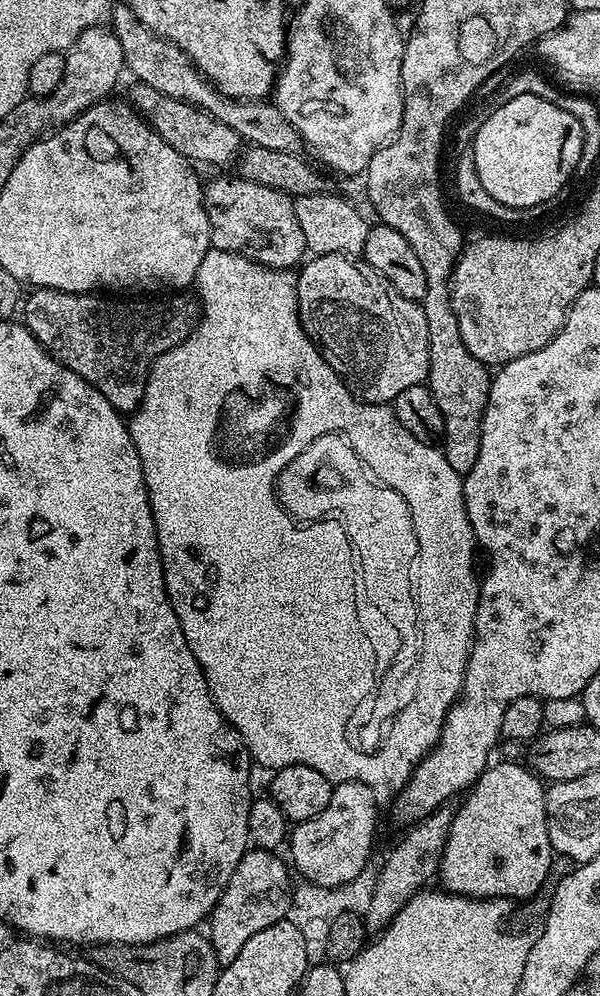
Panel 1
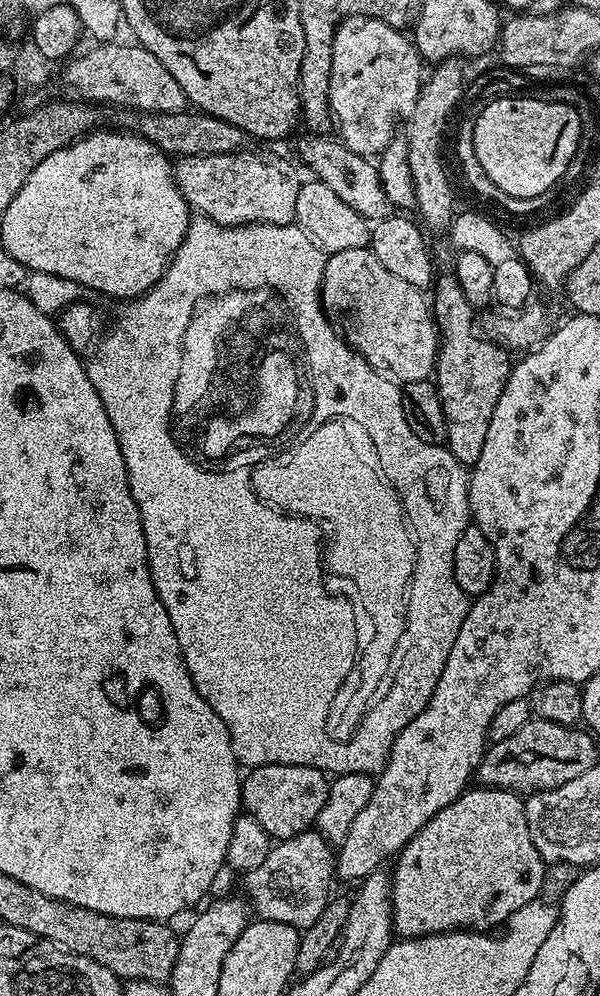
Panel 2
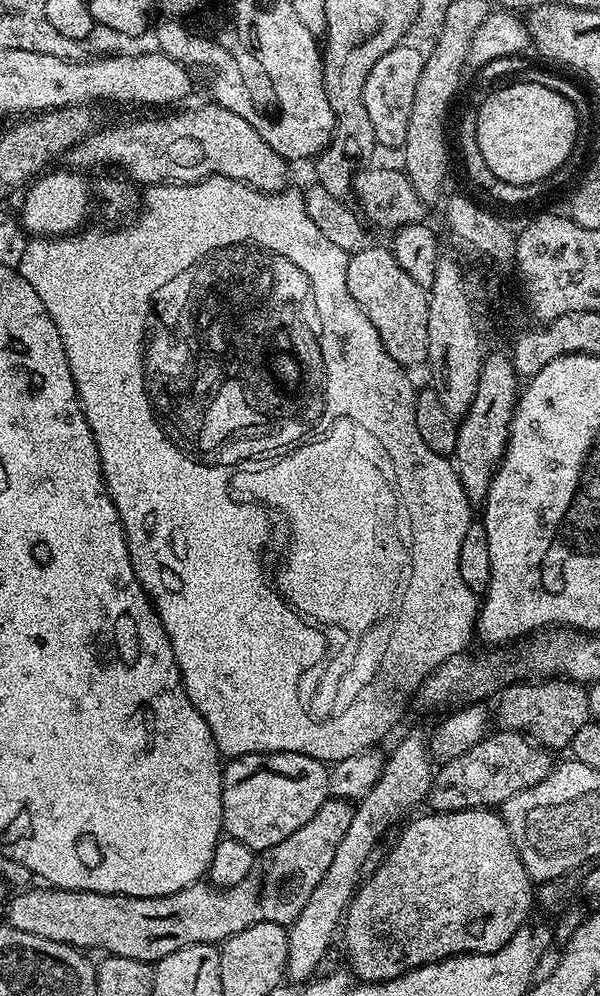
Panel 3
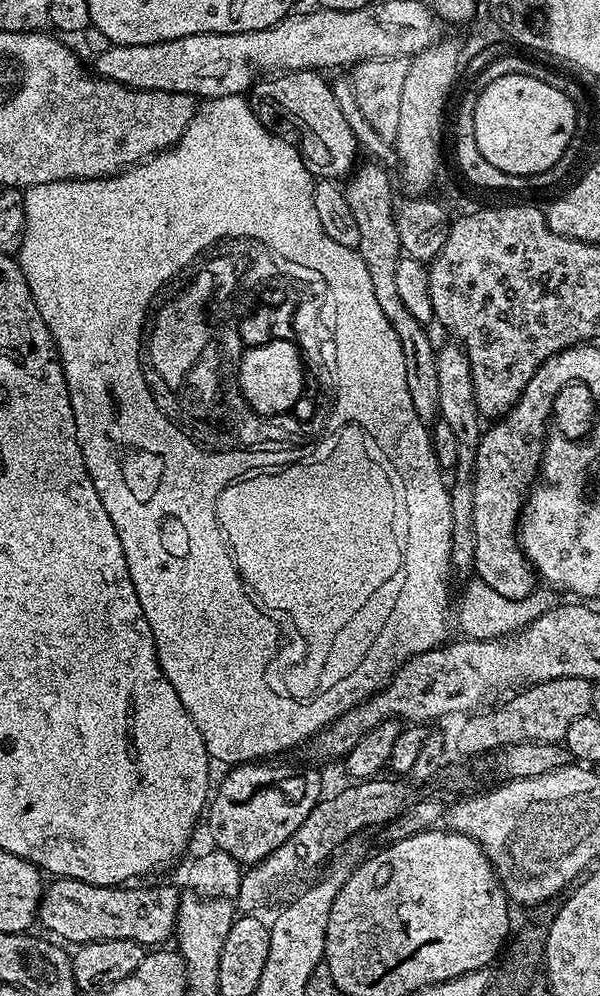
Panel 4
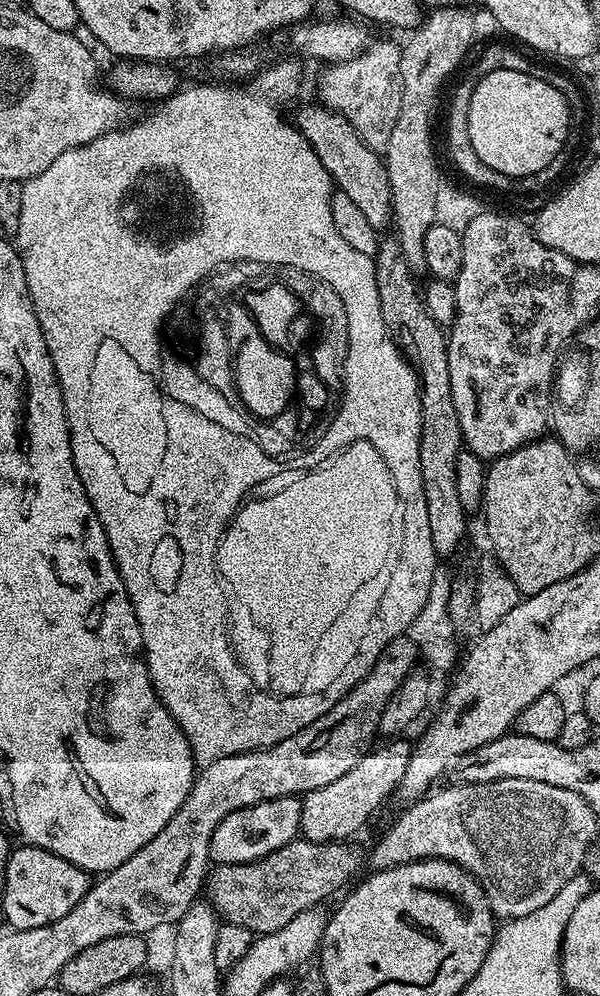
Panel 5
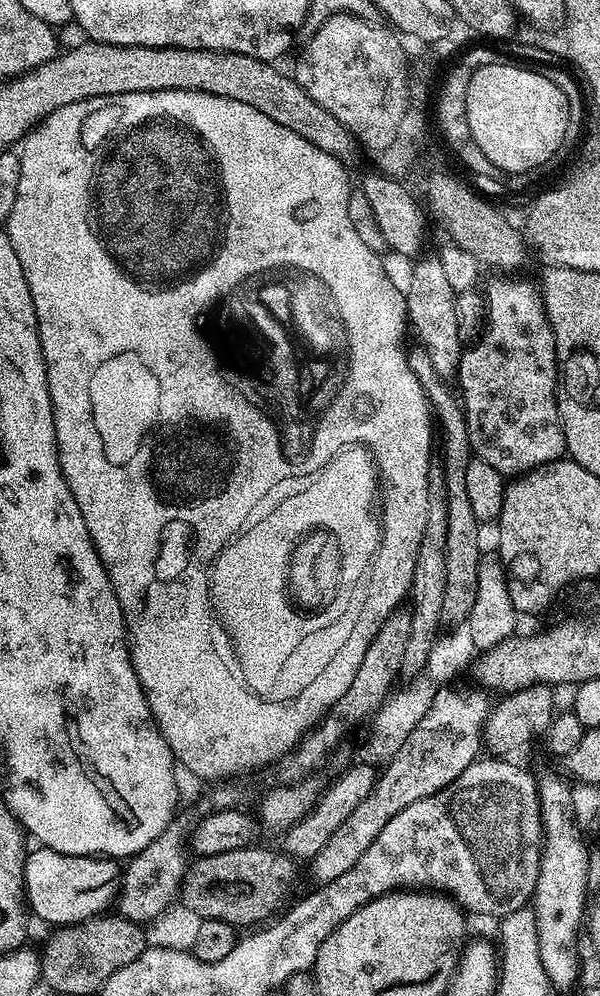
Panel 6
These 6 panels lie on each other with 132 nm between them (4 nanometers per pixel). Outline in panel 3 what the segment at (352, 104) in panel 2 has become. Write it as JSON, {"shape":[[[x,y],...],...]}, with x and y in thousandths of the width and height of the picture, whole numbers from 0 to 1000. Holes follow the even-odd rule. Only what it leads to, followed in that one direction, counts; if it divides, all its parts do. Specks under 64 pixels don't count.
{"shape":[[[668,46],[637,54],[623,62],[607,83],[607,105],[617,114],[617,127],[623,127],[628,146],[635,150],[672,150],[677,143],[677,127],[683,122],[683,106],[690,102],[690,90],[703,74],[708,53],[693,48]]]}

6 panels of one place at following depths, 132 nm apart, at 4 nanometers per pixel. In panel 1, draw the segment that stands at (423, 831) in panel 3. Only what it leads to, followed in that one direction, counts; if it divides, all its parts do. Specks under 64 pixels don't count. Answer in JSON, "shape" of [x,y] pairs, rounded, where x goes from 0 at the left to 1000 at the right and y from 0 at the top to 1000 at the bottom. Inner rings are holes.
{"shape":[[[827,767],[808,771],[807,776],[793,782],[792,787],[780,792],[772,800],[773,805],[755,814],[753,828],[750,829],[750,837],[743,841],[743,849],[740,850],[740,860],[733,862],[733,871],[730,874],[730,884],[735,884],[738,895],[752,896],[757,900],[783,900],[795,904],[852,904],[855,906],[873,906],[880,901],[902,895],[915,887],[918,873],[918,865],[922,861],[920,846],[917,845],[917,837],[910,833],[910,805],[907,797],[910,794],[908,784],[902,783],[885,771],[867,767]]]}

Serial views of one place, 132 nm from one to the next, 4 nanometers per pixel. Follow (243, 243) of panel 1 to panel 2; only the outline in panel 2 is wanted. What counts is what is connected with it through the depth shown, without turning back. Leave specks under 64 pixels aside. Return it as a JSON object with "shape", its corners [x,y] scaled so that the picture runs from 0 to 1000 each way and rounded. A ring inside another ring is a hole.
{"shape":[[[402,151],[378,153],[368,157],[310,157],[302,156],[290,165],[293,186],[303,199],[313,204],[322,214],[338,220],[363,223],[373,229],[393,225],[485,225],[493,220],[497,191],[503,178],[480,161],[465,161],[460,157],[432,157],[427,153]]]}

